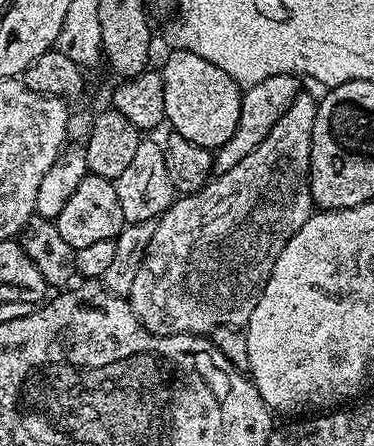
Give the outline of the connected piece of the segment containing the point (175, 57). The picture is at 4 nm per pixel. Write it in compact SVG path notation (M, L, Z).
M175 49L161 66L163 91L165 93L165 121L172 125L178 136L189 139L209 150L220 149L237 131L241 115L243 93L240 85L225 75L221 67L201 59L201 55L191 53L188 49Z

